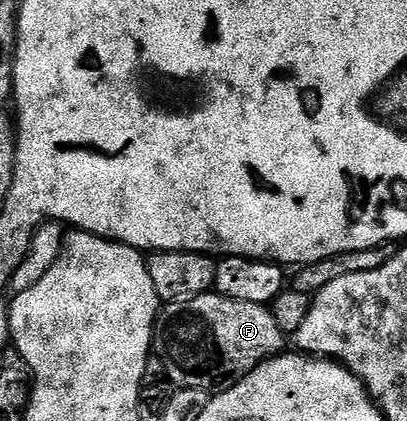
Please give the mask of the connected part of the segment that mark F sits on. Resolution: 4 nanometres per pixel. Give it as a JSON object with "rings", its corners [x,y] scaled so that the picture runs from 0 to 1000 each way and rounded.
{"rings":[[[516,694],[509,698],[491,698],[477,708],[464,708],[455,717],[420,717],[413,720],[388,743],[386,770],[376,777],[376,827],[373,838],[381,843],[391,857],[405,867],[405,879],[415,886],[415,898],[428,907],[428,919],[450,926],[509,926],[521,929],[526,924],[523,914],[531,907],[553,907],[543,912],[570,912],[595,898],[602,891],[619,884],[622,876],[639,865],[639,860],[654,860],[661,850],[678,850],[693,838],[690,831],[698,827],[703,812],[705,822],[705,798],[695,789],[686,789],[686,770],[676,770],[676,751],[671,748],[668,734],[661,727],[639,727],[636,722],[607,722],[597,713],[568,713],[565,708],[550,708],[545,698],[531,694]]]}

